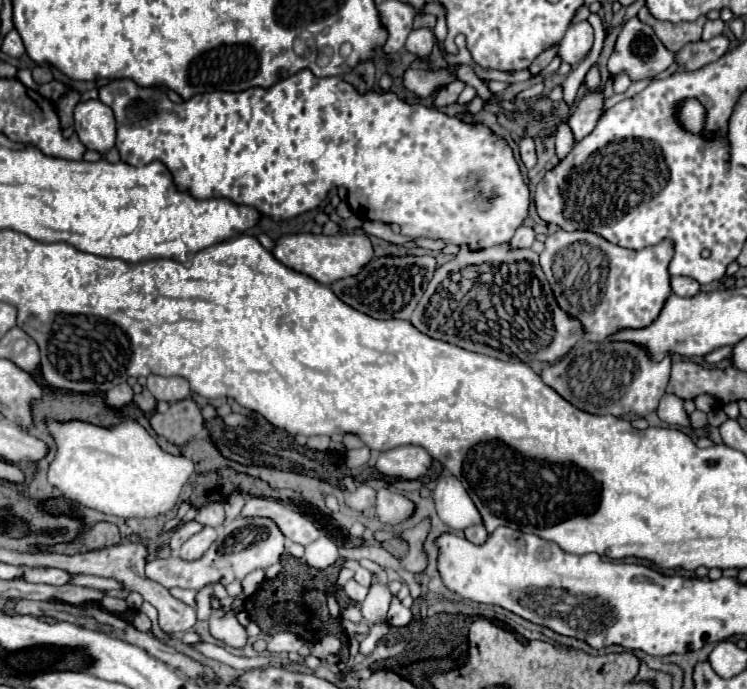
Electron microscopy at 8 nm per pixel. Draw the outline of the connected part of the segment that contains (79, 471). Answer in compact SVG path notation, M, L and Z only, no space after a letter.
M49 421L49 429L55 437L55 461L49 465L49 483L57 487L65 499L77 501L85 507L97 509L107 515L117 517L153 517L173 509L177 503L183 485L193 475L193 461L183 455L165 453L155 439L135 421L125 421L111 429L95 427L83 421L69 423L53 423Z

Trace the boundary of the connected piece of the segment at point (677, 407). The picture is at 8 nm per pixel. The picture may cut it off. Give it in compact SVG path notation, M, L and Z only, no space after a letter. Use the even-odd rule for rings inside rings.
M665 393L661 397L659 407L657 407L657 415L661 421L665 421L669 425L683 425L683 427L689 425L689 417L683 409L683 399L677 395L671 395L671 393Z

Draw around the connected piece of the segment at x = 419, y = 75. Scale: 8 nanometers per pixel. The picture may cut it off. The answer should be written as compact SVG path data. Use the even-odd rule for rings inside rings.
M449 67L449 71L429 71L429 69L407 69L403 73L403 85L413 91L419 97L429 97L435 93L437 85L447 85L455 81L455 73L453 67Z

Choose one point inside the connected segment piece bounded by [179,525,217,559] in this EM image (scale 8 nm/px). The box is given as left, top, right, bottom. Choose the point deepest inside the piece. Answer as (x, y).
(198, 544)

